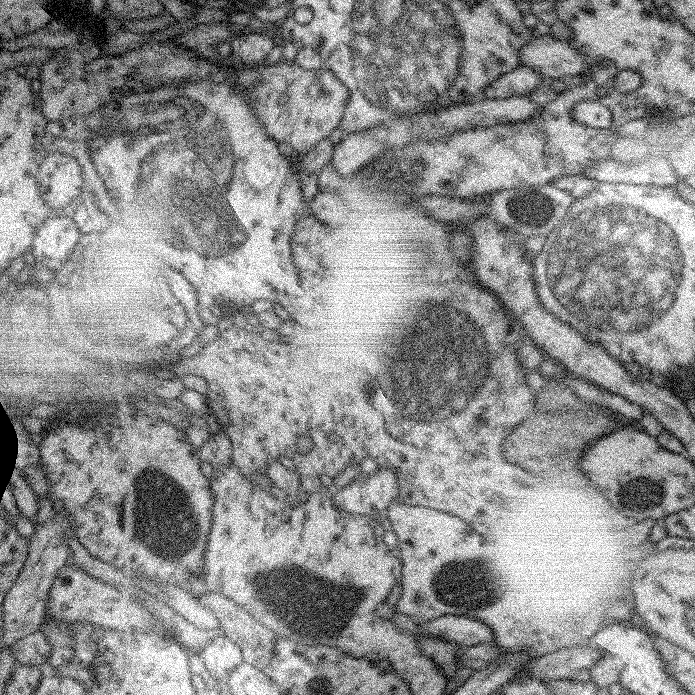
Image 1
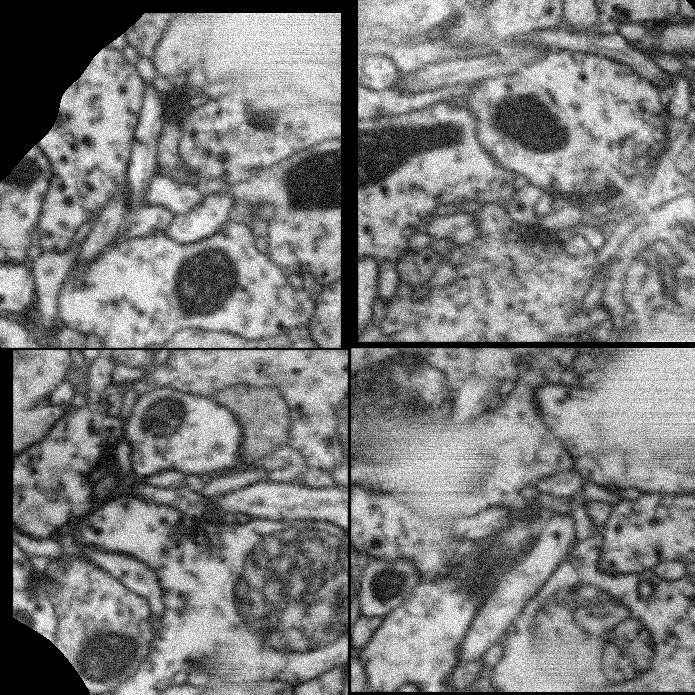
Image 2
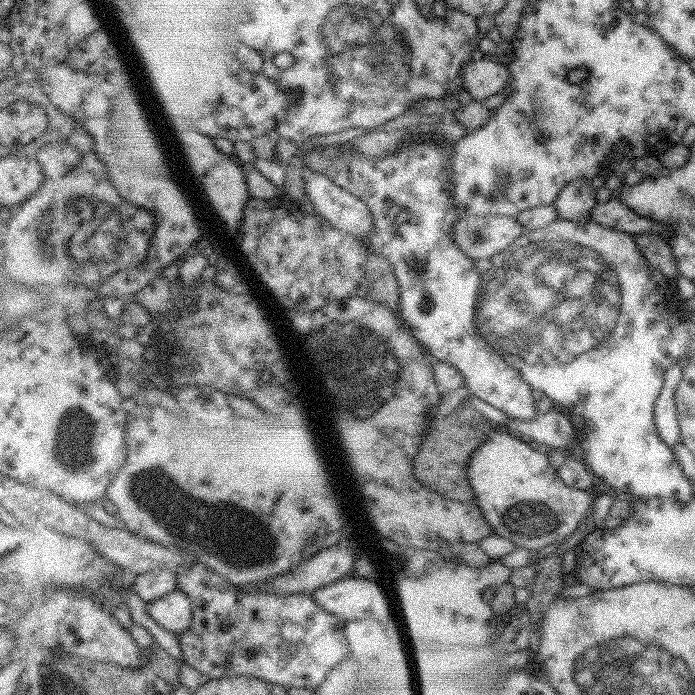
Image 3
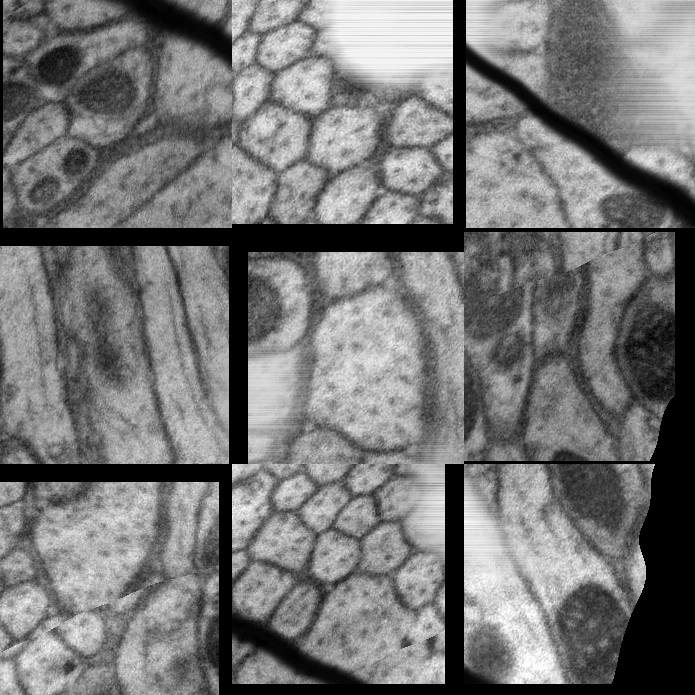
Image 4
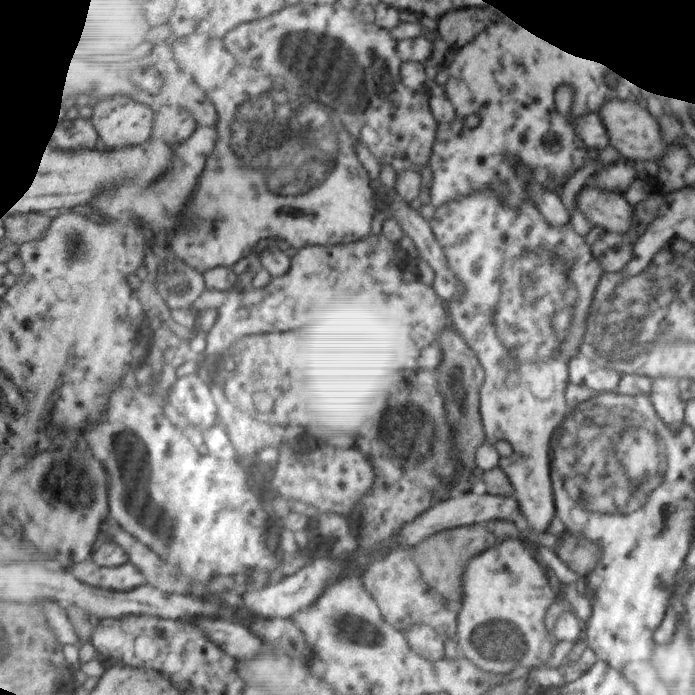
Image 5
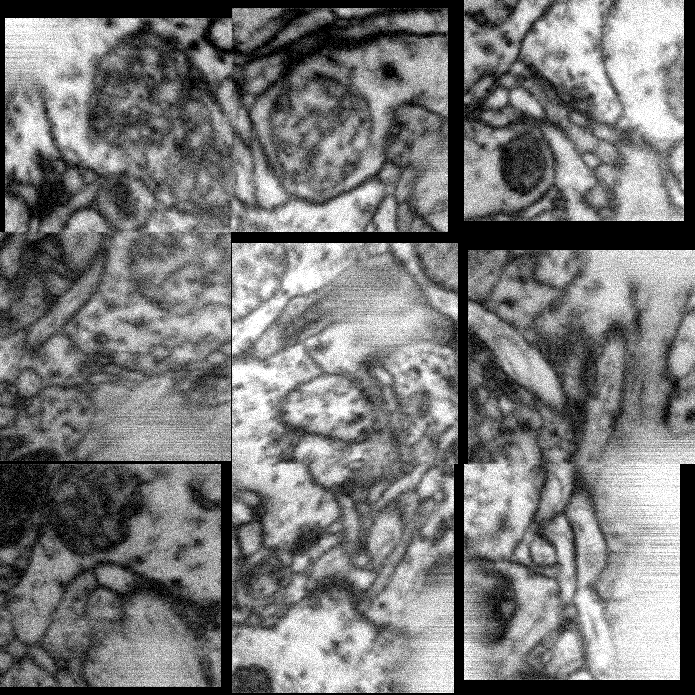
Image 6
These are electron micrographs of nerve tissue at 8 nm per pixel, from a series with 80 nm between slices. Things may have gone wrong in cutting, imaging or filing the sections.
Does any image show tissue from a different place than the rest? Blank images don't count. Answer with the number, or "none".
4

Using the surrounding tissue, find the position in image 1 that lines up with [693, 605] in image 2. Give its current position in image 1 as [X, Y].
[311, 15]

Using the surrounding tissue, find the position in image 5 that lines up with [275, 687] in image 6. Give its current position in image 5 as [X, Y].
[72, 270]

